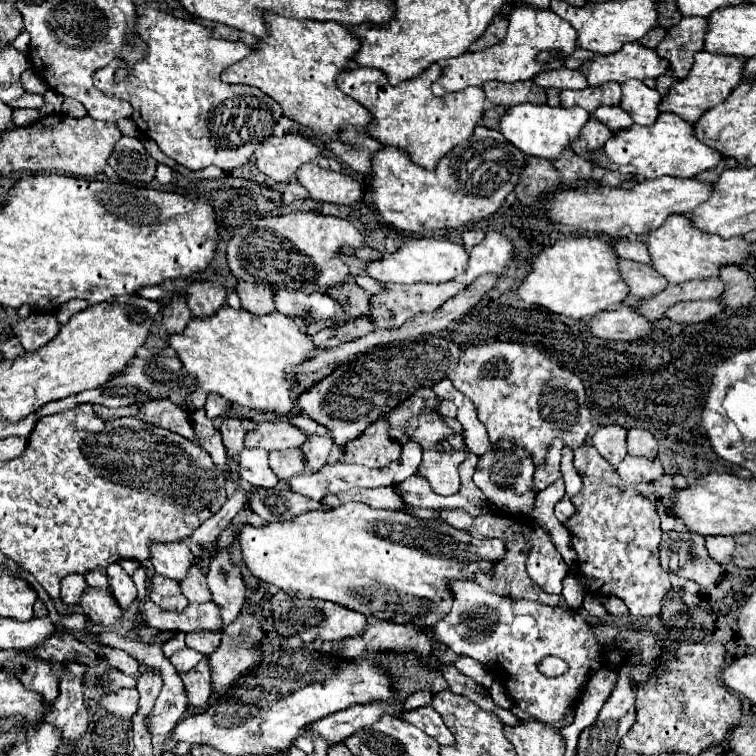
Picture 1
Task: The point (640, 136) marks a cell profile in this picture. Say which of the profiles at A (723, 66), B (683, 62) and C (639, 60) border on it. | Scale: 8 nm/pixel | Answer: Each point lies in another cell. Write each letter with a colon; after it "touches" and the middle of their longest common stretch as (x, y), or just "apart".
A: touches (678, 115)
B: apart
C: apart

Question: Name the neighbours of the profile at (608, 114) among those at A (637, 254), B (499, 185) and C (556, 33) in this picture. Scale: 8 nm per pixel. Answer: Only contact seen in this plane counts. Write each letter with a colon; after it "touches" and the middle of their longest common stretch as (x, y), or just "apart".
A: apart
B: apart
C: apart

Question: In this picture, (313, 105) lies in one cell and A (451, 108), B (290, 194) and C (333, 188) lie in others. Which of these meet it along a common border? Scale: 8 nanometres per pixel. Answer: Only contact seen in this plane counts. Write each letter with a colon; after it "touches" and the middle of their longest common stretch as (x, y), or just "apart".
A: touches (352, 97)
B: apart
C: apart

